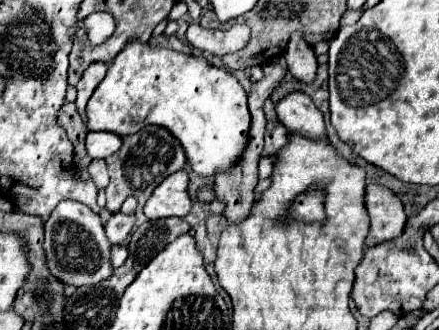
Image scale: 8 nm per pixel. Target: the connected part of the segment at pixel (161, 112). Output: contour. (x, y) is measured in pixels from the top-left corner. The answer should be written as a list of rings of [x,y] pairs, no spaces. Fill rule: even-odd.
[[[129,39],[111,61],[105,79],[99,83],[87,103],[87,117],[89,131],[111,131],[121,137],[139,133],[147,125],[165,127],[171,135],[175,135],[175,139],[179,139],[187,163],[201,177],[215,177],[219,171],[229,169],[241,157],[247,147],[247,131],[251,125],[247,93],[227,69],[219,69],[207,63],[203,57],[183,55],[165,47],[153,47],[137,39]]]

